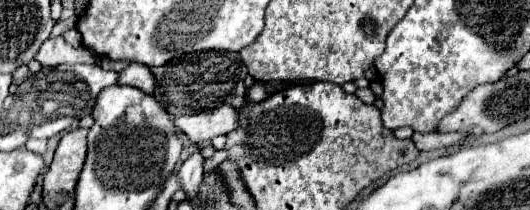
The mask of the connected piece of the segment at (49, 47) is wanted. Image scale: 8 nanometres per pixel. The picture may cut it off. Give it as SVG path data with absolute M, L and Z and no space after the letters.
M57 36L57 38L47 38L43 42L39 52L35 54L35 60L41 66L53 68L53 66L59 66L59 64L91 64L97 58L89 50L73 48L71 44L67 44L63 40L63 36Z

